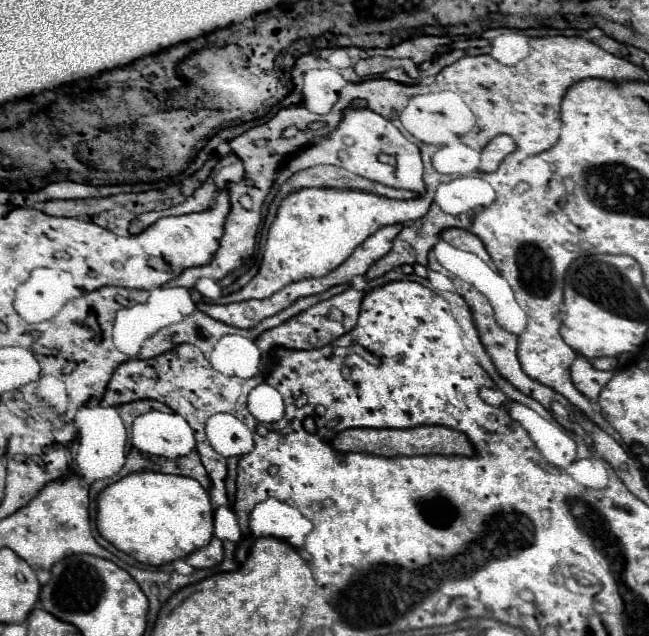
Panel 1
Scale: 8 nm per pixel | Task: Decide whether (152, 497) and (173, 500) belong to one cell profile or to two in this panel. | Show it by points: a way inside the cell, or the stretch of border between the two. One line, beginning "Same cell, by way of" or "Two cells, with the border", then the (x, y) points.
Same cell, by way of (161, 492)

